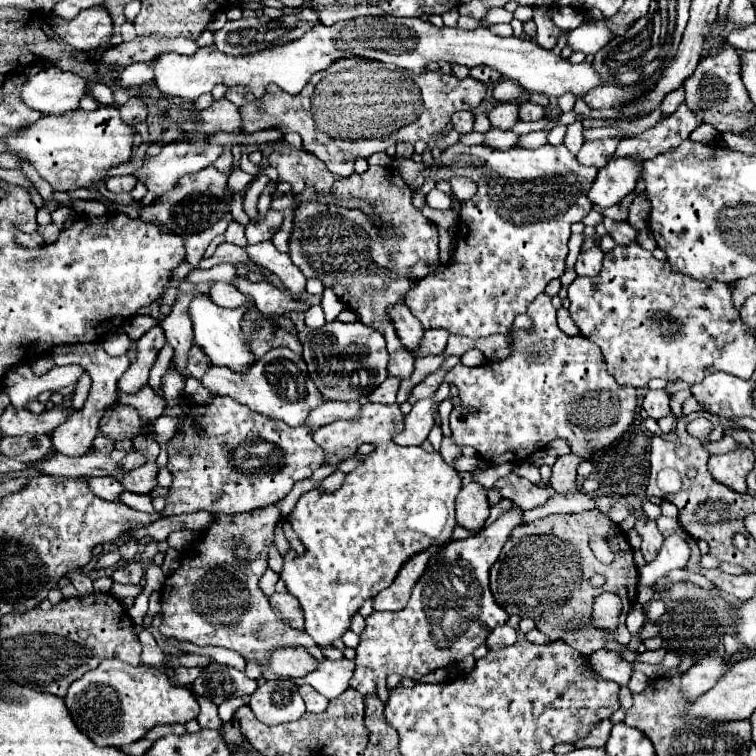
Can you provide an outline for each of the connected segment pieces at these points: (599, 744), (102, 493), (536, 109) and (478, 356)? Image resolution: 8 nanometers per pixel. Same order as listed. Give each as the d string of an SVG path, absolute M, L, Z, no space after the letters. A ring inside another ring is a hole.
M602 720L590 734L588 738L584 740L578 740L574 742L576 748L604 748L608 736L610 736L610 730L612 730L612 722L610 720Z
M94 476L92 480L86 480L86 482L92 488L92 492L96 492L96 496L112 502L118 502L118 494L124 490L124 486L112 480L112 476Z
M522 102L520 104L520 120L524 120L524 122L540 120L540 118L544 118L544 114L546 114L544 106L540 106L536 102Z
M472 348L472 350L468 350L468 352L464 352L464 354L460 356L460 362L462 362L464 366L480 366L480 364L486 362L486 358L484 358L484 354L482 354L478 348Z

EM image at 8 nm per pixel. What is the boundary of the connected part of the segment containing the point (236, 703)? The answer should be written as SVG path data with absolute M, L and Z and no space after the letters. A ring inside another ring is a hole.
M241 697L231 698L230 700L226 700L226 702L223 702L218 706L218 713L221 720L223 722L232 720L236 710L243 705L245 705L245 703Z

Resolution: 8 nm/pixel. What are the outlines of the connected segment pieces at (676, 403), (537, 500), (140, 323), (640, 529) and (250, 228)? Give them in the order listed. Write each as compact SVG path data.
M685 389L676 392L670 399L670 408L675 417L678 419L683 416L682 414L682 404L686 399L692 395L690 389Z
M510 472L506 478L500 478L494 486L502 492L502 498L512 500L522 510L540 508L540 506L544 506L552 498L552 490L550 488L536 486L530 480L520 478L514 472Z
M136 316L124 323L123 330L127 333L129 338L134 341L140 339L144 333L156 324L156 320L150 318L150 316Z
M640 516L636 520L636 524L634 524L634 530L642 538L642 554L644 554L644 560L650 562L656 556L656 552L660 550L664 536L660 534L660 530L656 526L656 520L652 520L648 516Z
M268 212L268 216L260 216L258 222L250 222L246 226L246 238L248 244L258 244L264 240L270 240L272 234L280 228L282 224L282 214L280 212Z

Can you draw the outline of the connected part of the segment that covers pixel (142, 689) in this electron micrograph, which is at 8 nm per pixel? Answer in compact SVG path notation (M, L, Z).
M104 660L96 670L72 682L64 698L74 724L96 746L124 746L140 740L158 724L186 724L198 716L198 700L188 688L174 686L166 670L130 666L122 660Z

